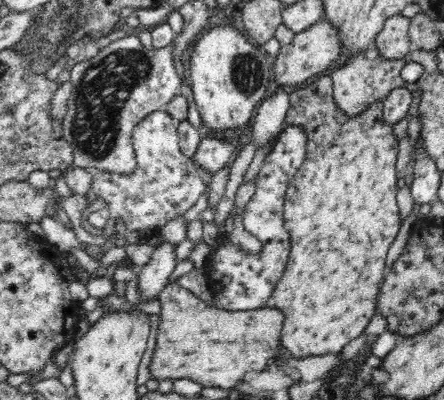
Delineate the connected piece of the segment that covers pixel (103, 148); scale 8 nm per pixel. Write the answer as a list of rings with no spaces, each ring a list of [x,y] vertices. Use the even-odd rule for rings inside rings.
[[[130,35],[111,42],[102,48],[95,57],[80,61],[71,70],[73,88],[67,100],[67,112],[63,119],[63,136],[72,146],[73,162],[81,168],[101,170],[108,173],[130,175],[136,169],[136,154],[133,148],[133,131],[153,111],[165,105],[180,94],[181,78],[176,72],[172,43],[164,48],[146,49],[138,36]],[[164,49],[170,55],[164,57]]]

